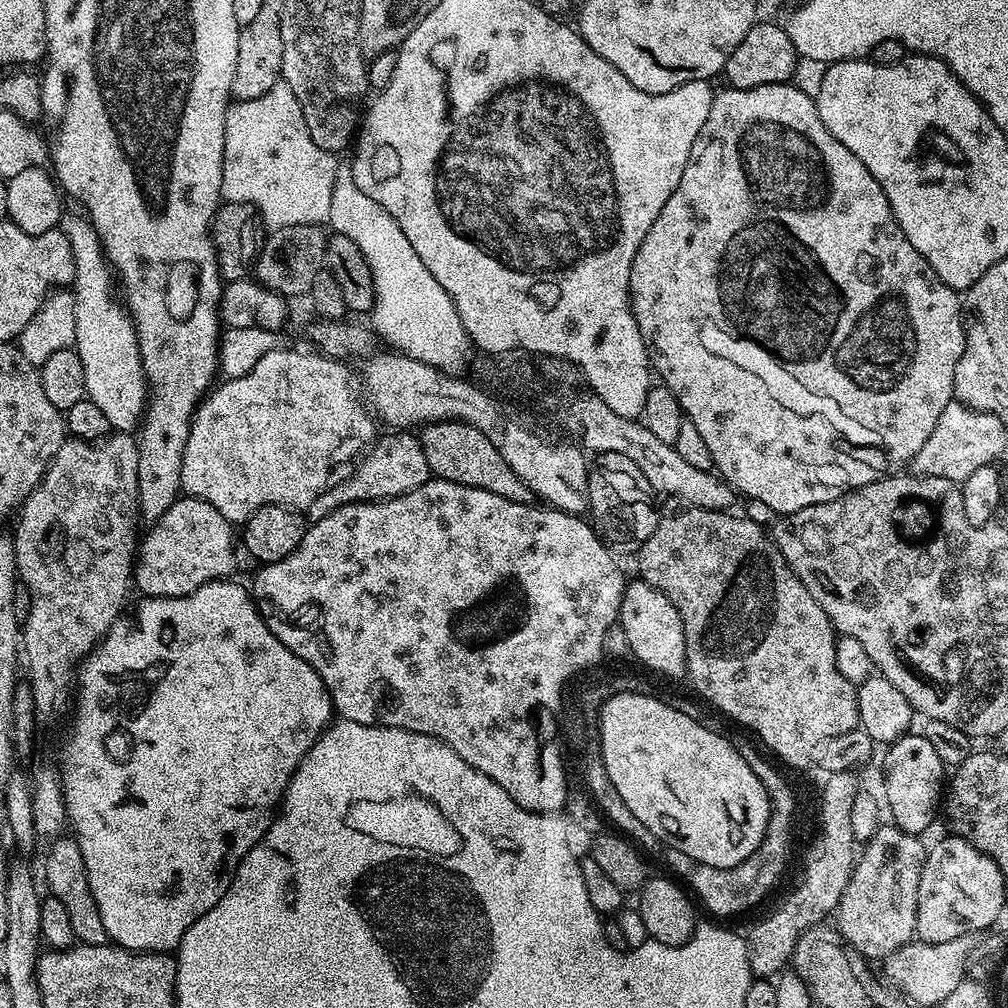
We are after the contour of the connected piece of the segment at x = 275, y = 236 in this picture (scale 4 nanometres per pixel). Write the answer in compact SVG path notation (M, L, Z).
M318 224L282 226L269 231L256 257L254 276L259 283L285 298L311 293L314 278L325 267L324 251L329 237Z

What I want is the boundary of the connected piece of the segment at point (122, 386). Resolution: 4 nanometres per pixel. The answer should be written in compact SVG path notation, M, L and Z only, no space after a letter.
M65 211L58 228L66 234L74 254L74 278L70 285L76 297L74 347L78 358L82 358L84 391L87 399L92 400L102 414L106 414L109 429L132 434L139 429L146 407L144 363L140 357L136 326L117 293L111 292L111 288L114 288L112 265L105 257L91 219L80 216Z

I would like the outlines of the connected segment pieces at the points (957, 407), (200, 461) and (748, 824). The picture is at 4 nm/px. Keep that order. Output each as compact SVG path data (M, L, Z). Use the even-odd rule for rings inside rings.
M959 402L950 403L938 417L930 438L926 438L922 450L918 450L912 460L911 471L918 476L963 482L970 478L970 474L974 474L974 470L989 467L995 456L1000 458L1005 455L1004 432L1006 426L994 414L979 412Z
M281 346L270 350L266 358L258 358L258 366L241 376L234 376L225 379L224 385L213 387L208 395L200 401L200 407L196 409L192 418L192 429L188 432L188 441L186 450L182 454L182 478L180 479L181 489L187 495L193 496L195 500L210 502L222 518L229 522L247 521L249 516L253 516L263 504L282 504L285 508L294 508L297 510L308 509L315 500L320 497L321 492L329 487L328 475L332 472L332 463L339 456L361 455L365 446L371 445L377 439L378 427L373 413L366 407L365 401L356 397L356 392L352 389L352 384L348 381L348 372L343 368L341 361L336 358L329 358L319 351L295 352L292 348Z
M617 692L610 695L604 704L600 706L600 748L606 774L613 782L615 789L618 790L619 797L630 808L631 813L642 822L643 826L646 826L648 830L654 833L661 845L680 850L682 853L688 854L690 858L696 859L700 863L705 863L707 866L722 868L738 866L746 858L749 858L754 850L758 849L763 836L767 832L767 824L770 822L772 814L771 798L768 797L757 774L754 774L754 770L746 764L745 759L739 754L735 743L732 740L727 740L727 735L711 733L704 725L700 724L699 719L676 710L674 706L669 704L667 699L659 700L657 696L656 694L644 695L634 692Z

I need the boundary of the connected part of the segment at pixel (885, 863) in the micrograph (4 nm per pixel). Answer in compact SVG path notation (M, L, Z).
M885 823L866 842L864 853L859 853L852 870L849 884L842 894L840 904L834 913L834 924L843 943L849 944L861 956L872 962L883 961L902 946L911 944L916 936L916 915L918 914L918 878L922 878L922 866L926 855L925 841L919 836L911 836L896 827Z

